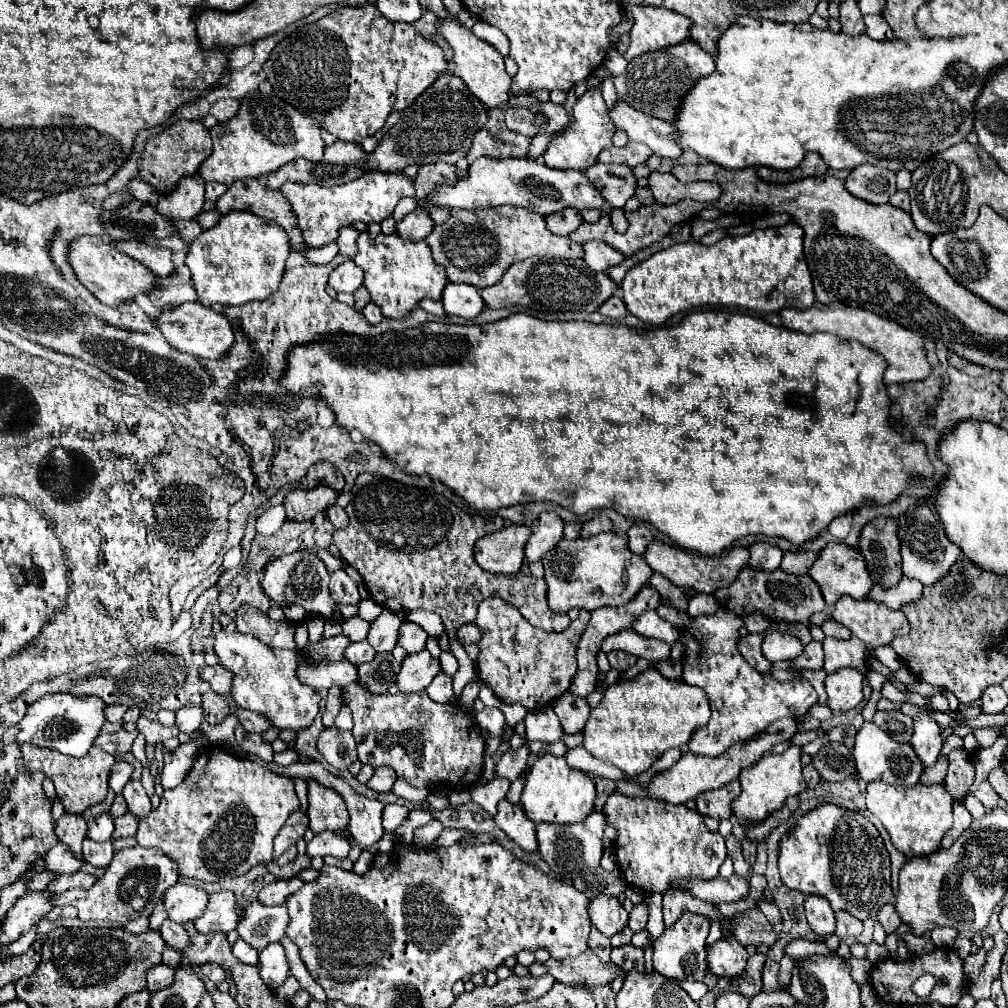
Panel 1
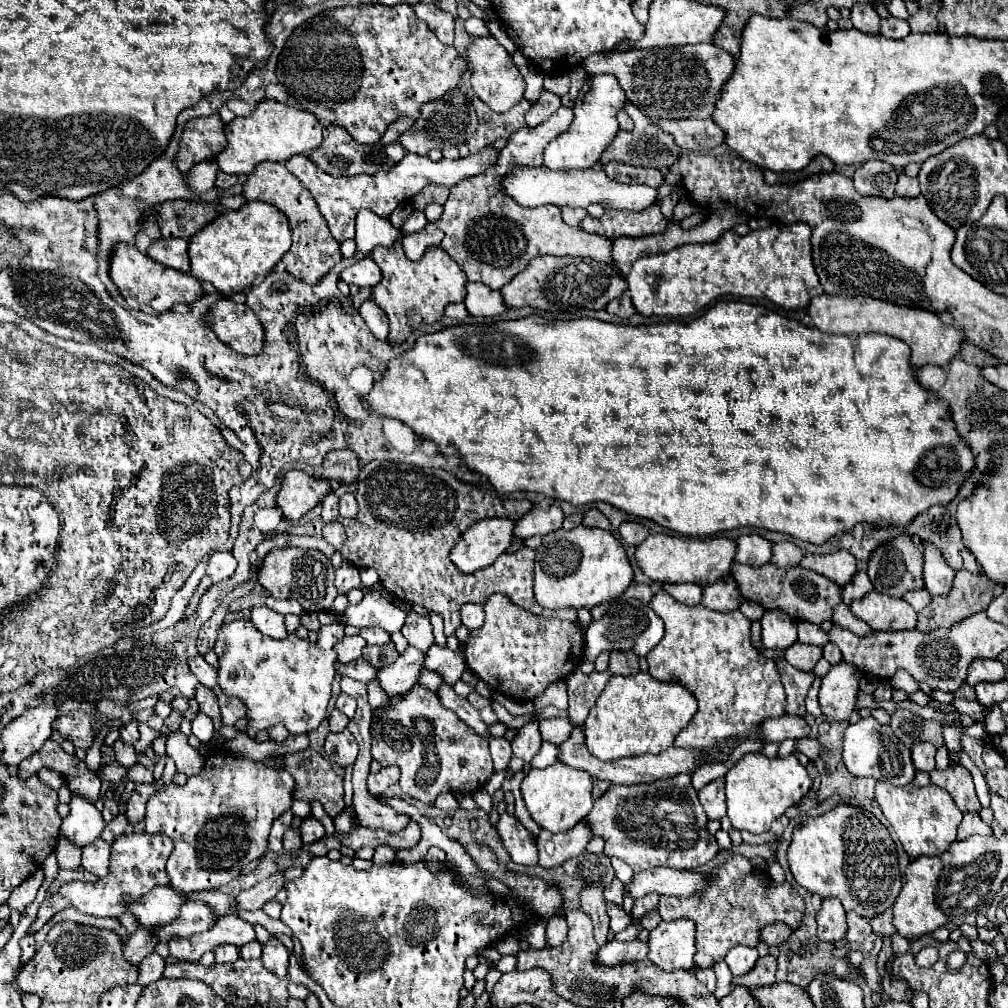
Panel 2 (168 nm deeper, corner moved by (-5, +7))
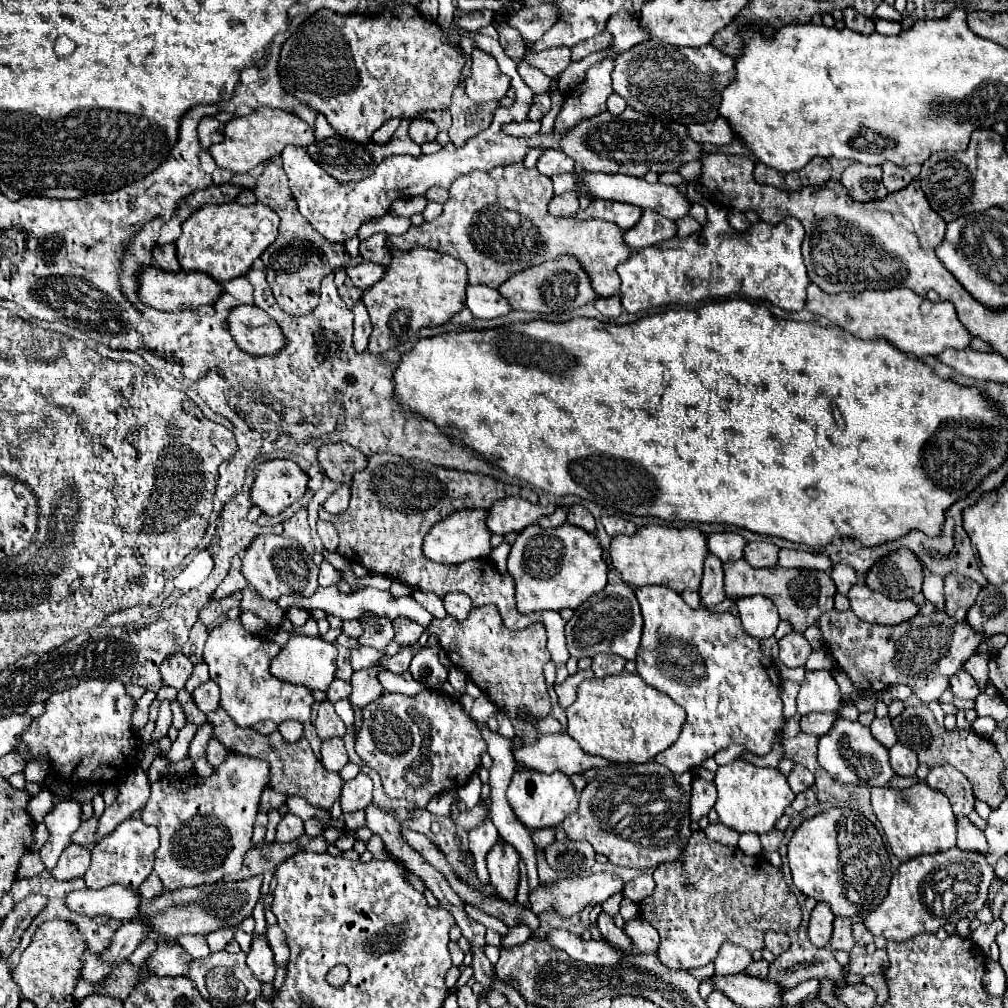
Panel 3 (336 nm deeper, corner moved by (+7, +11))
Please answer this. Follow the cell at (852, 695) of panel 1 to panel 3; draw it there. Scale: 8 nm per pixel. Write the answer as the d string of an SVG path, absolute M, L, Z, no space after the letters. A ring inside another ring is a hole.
M807 671L797 695L797 713L803 717L815 711L831 711L841 705L839 685L829 671Z

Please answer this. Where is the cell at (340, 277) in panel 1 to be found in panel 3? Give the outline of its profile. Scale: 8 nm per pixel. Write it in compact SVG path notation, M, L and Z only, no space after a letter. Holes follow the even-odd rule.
M361 261L359 265L355 267L347 267L345 269L349 279L353 281L355 287L359 287L361 291L367 291L371 289L377 281L383 279L385 275L385 267L383 265L377 265L377 263L367 263L367 261Z

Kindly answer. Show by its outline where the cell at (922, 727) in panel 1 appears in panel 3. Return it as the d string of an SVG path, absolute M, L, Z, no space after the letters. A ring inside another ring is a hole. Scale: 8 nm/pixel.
M897 743L889 749L889 763L891 763L891 769L895 771L895 775L901 775L901 777L913 777L917 771L917 765L919 765L915 753L911 753L911 749L907 749L901 743Z

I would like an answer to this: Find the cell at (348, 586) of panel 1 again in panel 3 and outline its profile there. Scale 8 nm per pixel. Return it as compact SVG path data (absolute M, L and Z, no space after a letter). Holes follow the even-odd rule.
M335 585L325 588L319 587L311 597L305 598L299 595L282 596L277 600L277 604L283 610L286 610L289 606L306 609L322 609L323 611L327 611L329 615L341 617L343 621L345 619L359 619L365 613L375 613L379 617L389 617L389 619L409 617L409 619L421 623L423 627L427 627L431 623L431 619L433 619L433 615L427 609L423 609L411 595L407 595L407 597L393 597L389 591L379 591L379 589L371 589L371 587L367 587L363 591L357 591L357 593L349 593L349 595L341 593Z

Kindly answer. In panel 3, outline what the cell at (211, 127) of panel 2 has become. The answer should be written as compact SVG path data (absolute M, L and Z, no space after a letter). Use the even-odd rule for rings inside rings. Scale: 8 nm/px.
M205 117L205 119L199 123L199 139L201 139L201 145L203 145L205 151L207 151L213 143L223 141L223 129L225 129L225 125L219 123L215 117Z

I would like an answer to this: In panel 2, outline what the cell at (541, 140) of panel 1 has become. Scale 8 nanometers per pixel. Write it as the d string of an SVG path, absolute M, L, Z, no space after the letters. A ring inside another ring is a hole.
M561 107L555 115L543 121L537 127L523 127L509 137L509 143L499 151L499 157L493 165L487 167L487 173L465 177L451 187L451 195L443 205L445 211L439 221L427 223L421 233L413 233L403 239L403 247L409 259L419 259L429 245L445 249L465 271L467 281L479 281L491 289L501 289L509 283L525 265L537 255L575 255L591 257L595 261L611 261L611 239L599 237L595 233L585 233L579 227L571 227L561 219L559 207L535 207L527 209L515 205L509 197L499 195L499 177L515 165L543 165L545 145L563 135L573 123L573 109Z

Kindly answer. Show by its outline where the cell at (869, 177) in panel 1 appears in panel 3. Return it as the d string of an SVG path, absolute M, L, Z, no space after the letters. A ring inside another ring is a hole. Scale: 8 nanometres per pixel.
M853 163L843 171L841 183L853 197L853 201L867 203L883 199L889 191L881 181L881 167L871 167L863 163Z

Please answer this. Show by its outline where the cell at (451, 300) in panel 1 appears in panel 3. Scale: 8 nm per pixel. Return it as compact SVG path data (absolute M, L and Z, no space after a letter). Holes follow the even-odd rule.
M469 285L467 287L467 307L477 319L495 319L503 317L511 311L509 301L501 297L497 289L485 285Z

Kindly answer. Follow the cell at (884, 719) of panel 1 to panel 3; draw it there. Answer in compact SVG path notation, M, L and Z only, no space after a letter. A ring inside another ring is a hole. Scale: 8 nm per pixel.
M925 705L905 707L903 713L893 719L893 727L895 727L899 743L913 749L919 757L919 763L927 763L927 767L947 765L947 763L957 767L977 789L977 799L985 801L991 809L997 809L999 803L1005 799L1007 793L1005 793L1003 779L1001 779L1005 765L991 739L977 735L973 729L955 727L953 731L947 731L947 729L939 727L935 721L935 715Z

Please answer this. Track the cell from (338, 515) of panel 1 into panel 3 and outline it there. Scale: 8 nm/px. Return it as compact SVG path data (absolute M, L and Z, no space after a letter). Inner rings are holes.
M341 485L327 501L325 501L325 511L339 515L349 507L349 497L351 497L351 487L349 485Z

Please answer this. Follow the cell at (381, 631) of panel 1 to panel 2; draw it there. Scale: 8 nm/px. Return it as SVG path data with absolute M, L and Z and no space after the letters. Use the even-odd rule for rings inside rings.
M363 627L359 635L367 641L367 645L387 645L391 641L391 635L381 627Z

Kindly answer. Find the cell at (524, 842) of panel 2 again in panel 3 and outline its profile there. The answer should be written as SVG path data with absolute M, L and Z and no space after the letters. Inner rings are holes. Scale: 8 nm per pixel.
M503 839L487 853L487 869L491 875L491 885L495 887L495 897L503 901L515 901L519 885L519 853L513 845L503 845Z

